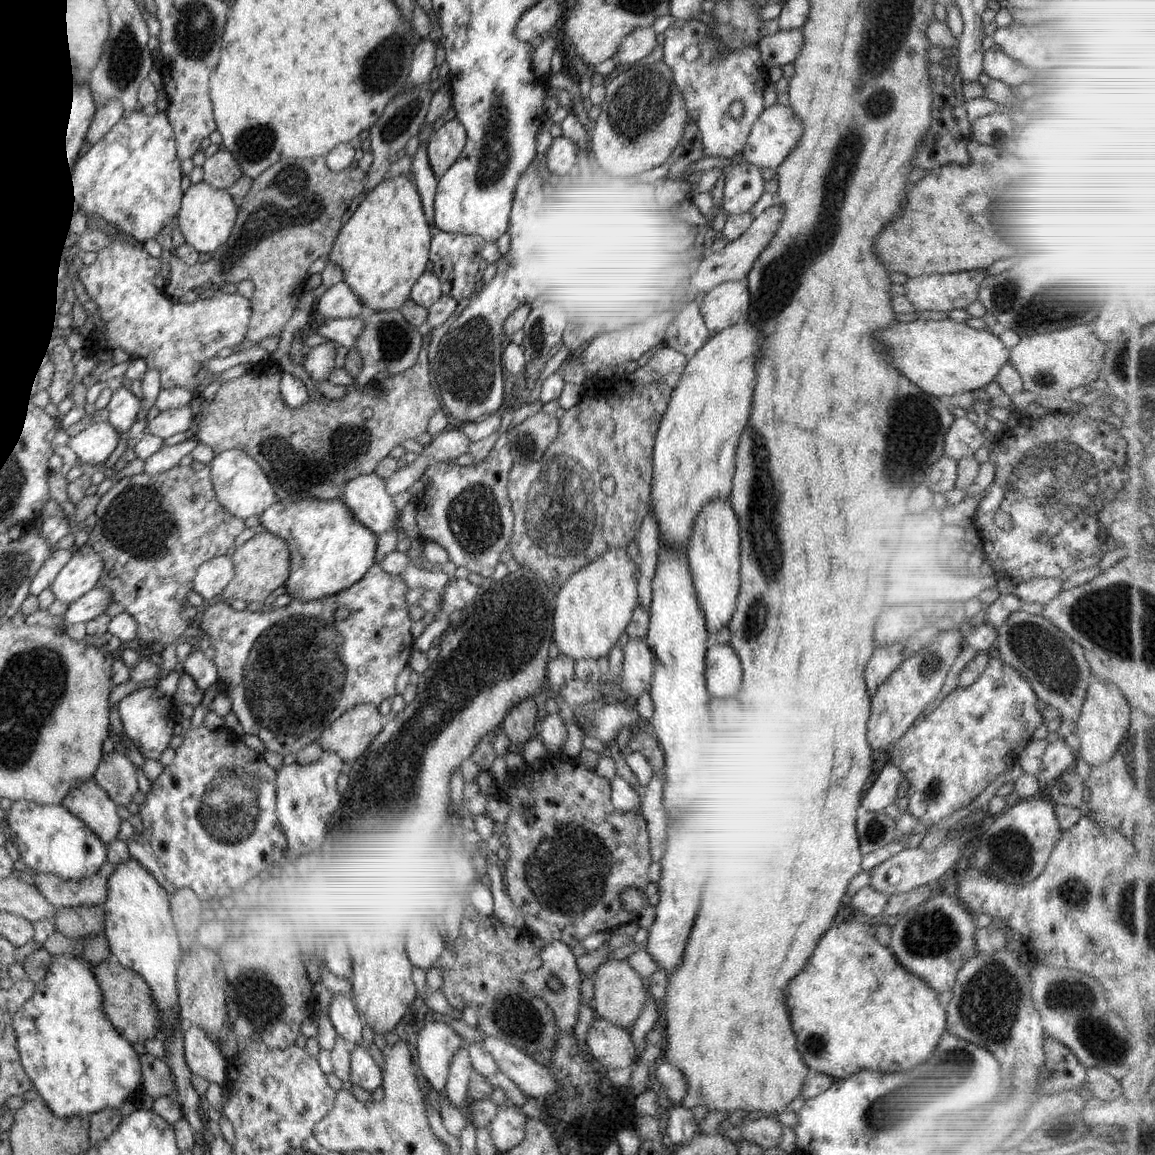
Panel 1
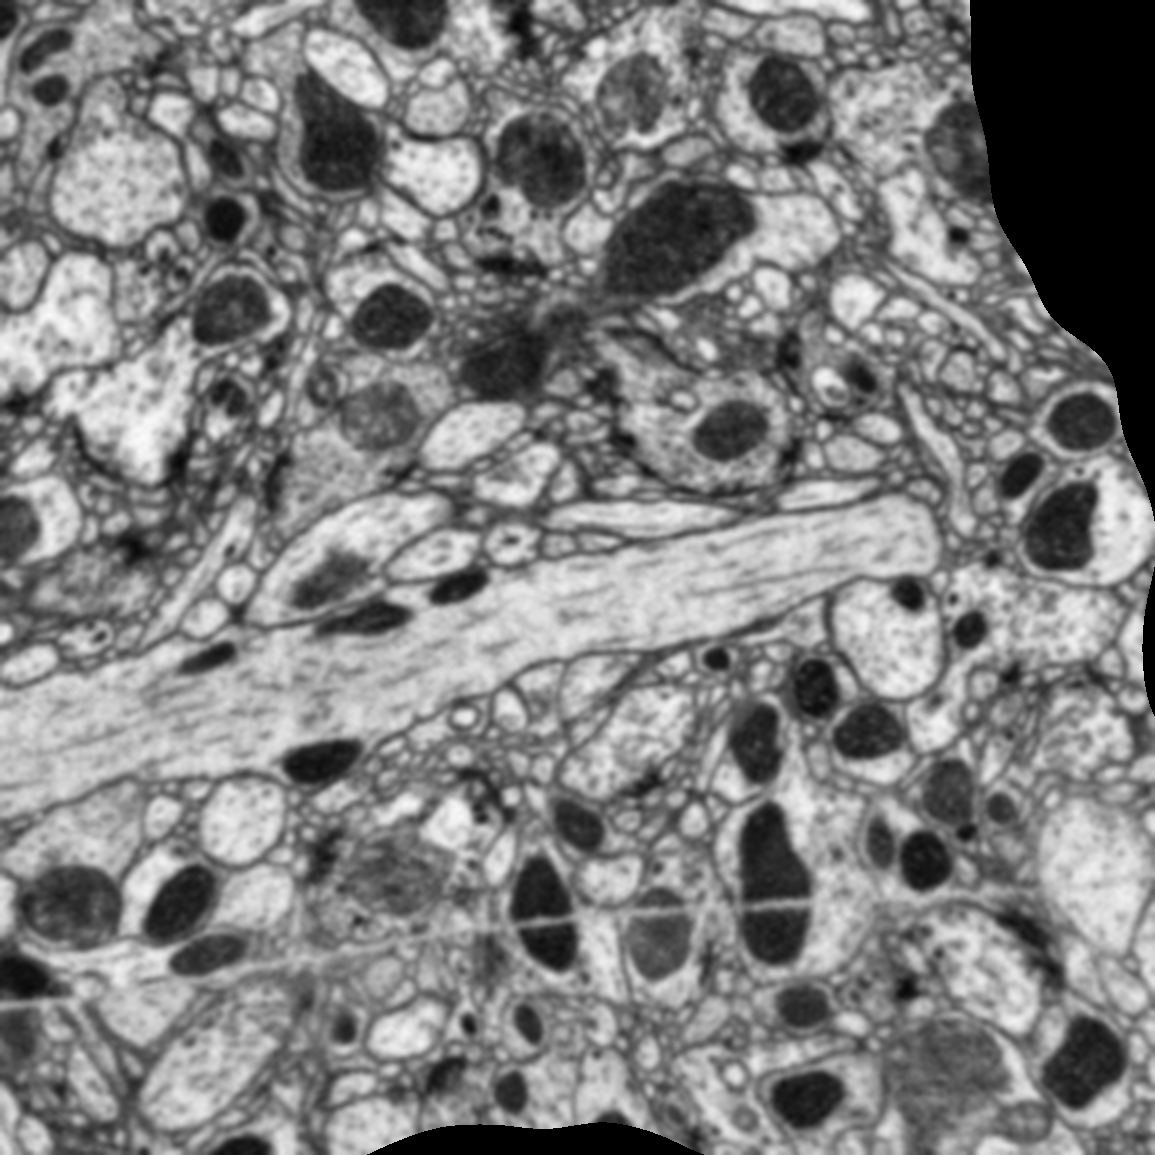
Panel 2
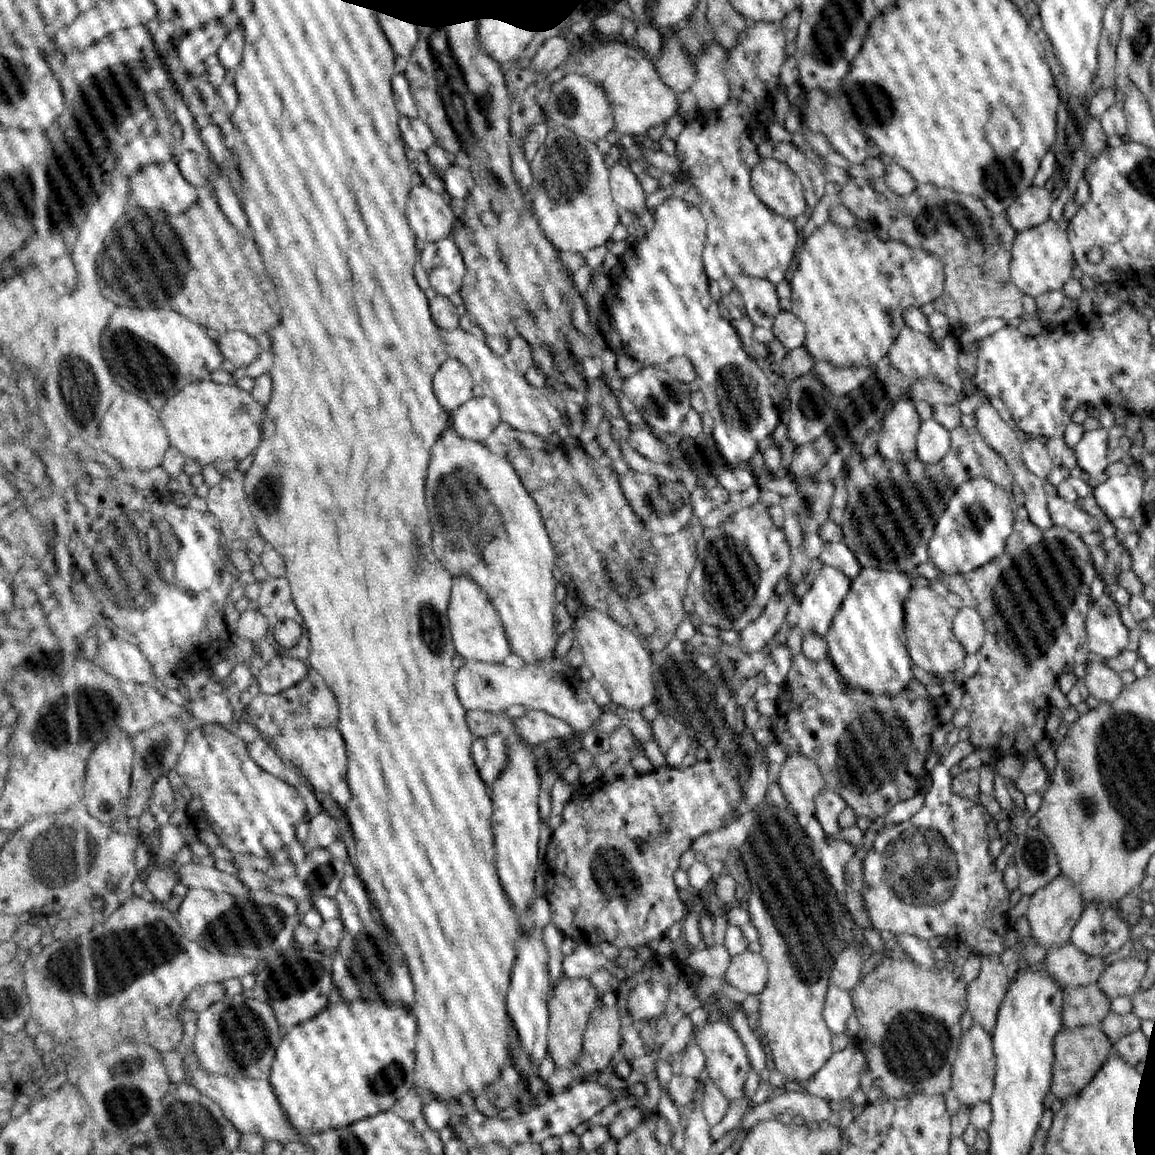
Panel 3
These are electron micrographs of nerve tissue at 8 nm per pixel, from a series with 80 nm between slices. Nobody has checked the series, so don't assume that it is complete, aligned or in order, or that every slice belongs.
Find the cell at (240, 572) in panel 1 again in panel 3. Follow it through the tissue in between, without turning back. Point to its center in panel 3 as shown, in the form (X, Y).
(930, 626)

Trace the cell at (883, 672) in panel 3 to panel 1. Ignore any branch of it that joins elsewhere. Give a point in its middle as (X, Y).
(331, 555)

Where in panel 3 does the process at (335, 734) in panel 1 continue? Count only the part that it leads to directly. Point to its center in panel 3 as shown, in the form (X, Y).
(802, 781)

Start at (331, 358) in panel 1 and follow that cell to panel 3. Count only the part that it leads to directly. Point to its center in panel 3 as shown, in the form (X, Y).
(897, 434)

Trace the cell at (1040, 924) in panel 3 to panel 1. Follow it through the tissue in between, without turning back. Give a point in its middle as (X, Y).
(89, 802)

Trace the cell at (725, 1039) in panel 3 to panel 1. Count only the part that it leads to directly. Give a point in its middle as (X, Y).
(437, 1040)

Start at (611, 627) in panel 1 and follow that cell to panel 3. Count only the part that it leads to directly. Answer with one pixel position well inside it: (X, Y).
(617, 659)

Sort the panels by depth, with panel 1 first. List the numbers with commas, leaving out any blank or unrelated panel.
1, 2, 3

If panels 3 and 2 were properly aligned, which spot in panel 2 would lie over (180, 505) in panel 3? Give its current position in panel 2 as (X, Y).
(337, 839)

